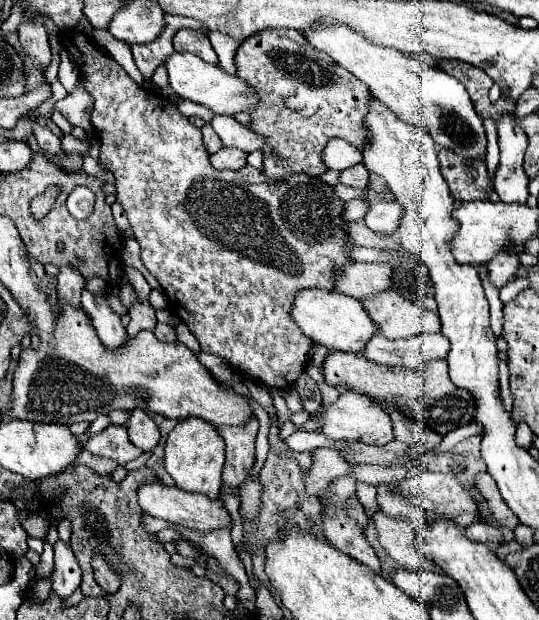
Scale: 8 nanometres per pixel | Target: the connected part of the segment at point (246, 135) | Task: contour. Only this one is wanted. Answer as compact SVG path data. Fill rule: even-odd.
M215 115L213 129L223 141L223 147L235 147L243 153L253 153L261 147L261 137L257 137L253 131L249 131L229 115Z

